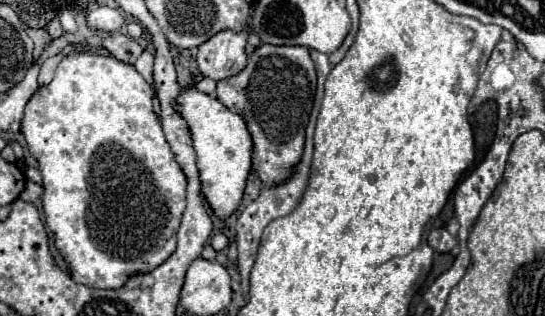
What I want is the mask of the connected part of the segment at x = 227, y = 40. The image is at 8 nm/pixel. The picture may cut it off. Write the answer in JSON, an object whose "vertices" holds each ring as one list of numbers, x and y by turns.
{"vertices":[[249,31,215,33,197,51,195,59,197,59,199,71,213,81,221,81,243,71,243,67,247,65,247,53,245,53,247,35]]}

